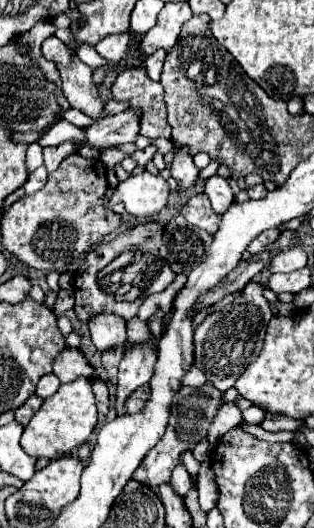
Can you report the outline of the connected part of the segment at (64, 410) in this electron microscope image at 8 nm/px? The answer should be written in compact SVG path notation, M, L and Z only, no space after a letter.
M78 378L74 382L62 384L58 392L50 396L50 400L44 400L42 408L32 416L30 424L24 428L20 444L30 456L54 460L82 446L90 438L96 424L98 424L98 412L96 412L96 402L92 392L92 380Z

